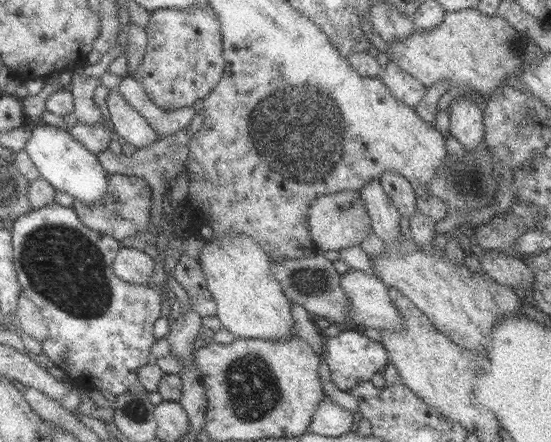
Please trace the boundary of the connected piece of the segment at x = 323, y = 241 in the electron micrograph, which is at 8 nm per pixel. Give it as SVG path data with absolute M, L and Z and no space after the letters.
M345 190L335 194L319 196L309 210L307 216L309 233L317 249L323 251L339 251L360 245L373 231L371 217L365 207L360 191Z

